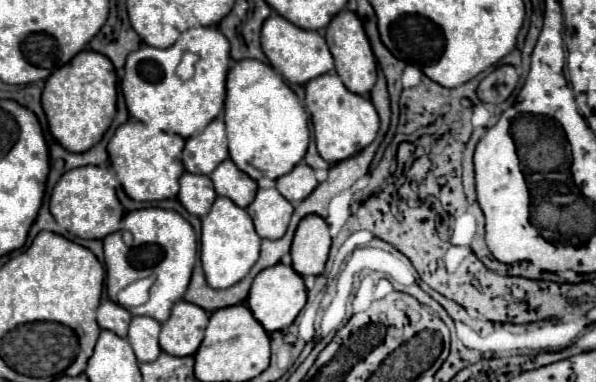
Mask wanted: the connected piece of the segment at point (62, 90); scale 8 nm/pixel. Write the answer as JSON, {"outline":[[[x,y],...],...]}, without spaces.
{"outline":[[[83,49],[75,59],[55,71],[43,89],[43,109],[49,121],[51,135],[67,147],[67,151],[87,151],[109,129],[115,117],[115,101],[117,101],[117,75],[113,63],[93,51]]]}

